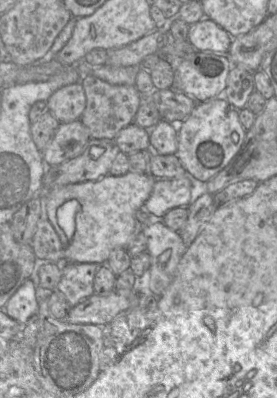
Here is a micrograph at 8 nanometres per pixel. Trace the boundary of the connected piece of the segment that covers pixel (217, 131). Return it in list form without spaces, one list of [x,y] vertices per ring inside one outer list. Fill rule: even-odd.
[[[217,97],[197,102],[193,111],[182,121],[178,131],[178,149],[175,154],[189,176],[194,177],[199,182],[207,182],[224,169],[239,152],[247,132],[240,122],[239,111],[223,97]]]

